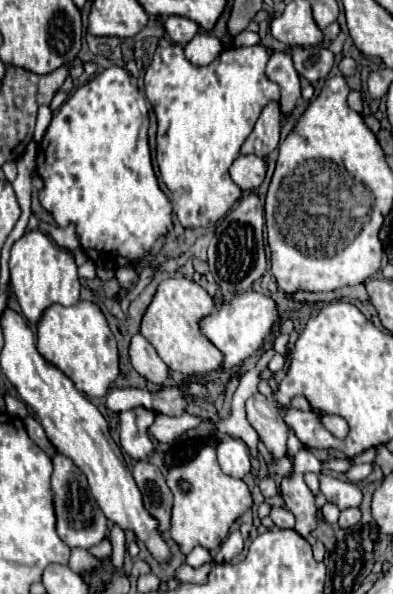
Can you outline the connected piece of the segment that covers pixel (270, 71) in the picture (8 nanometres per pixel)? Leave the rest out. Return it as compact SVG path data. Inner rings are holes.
M274 54L268 60L266 66L266 76L280 86L282 98L280 98L280 110L282 112L292 112L298 98L300 98L300 76L292 64L290 54Z

